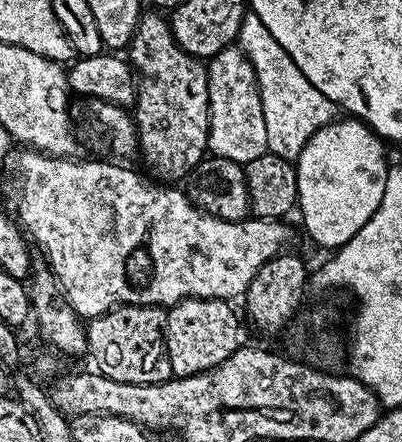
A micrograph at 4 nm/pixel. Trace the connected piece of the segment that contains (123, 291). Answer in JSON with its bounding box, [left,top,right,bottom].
[16,149,288,321]

